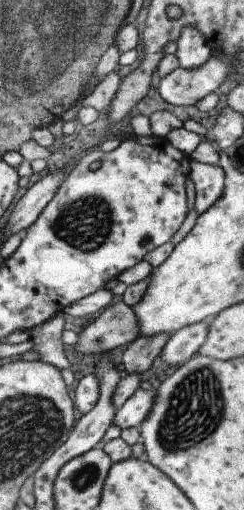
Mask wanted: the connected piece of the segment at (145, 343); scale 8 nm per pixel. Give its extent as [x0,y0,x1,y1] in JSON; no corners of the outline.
[122,333,170,374]

